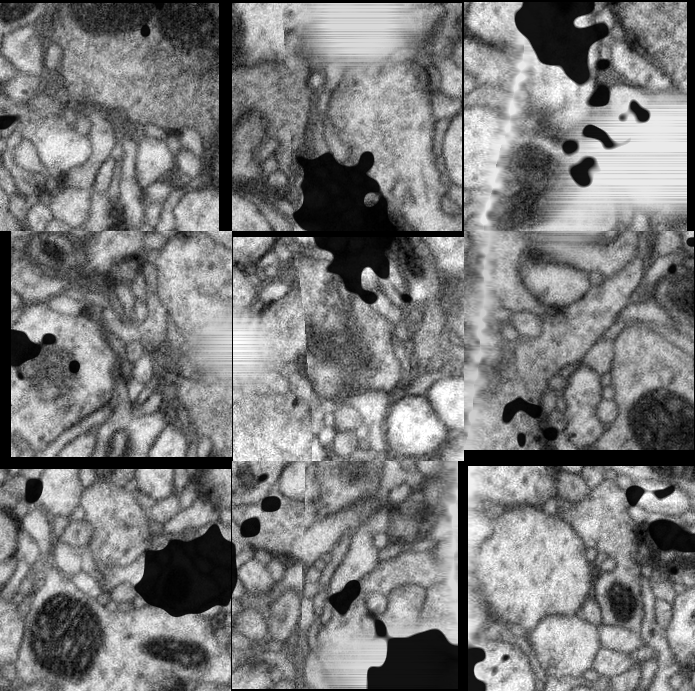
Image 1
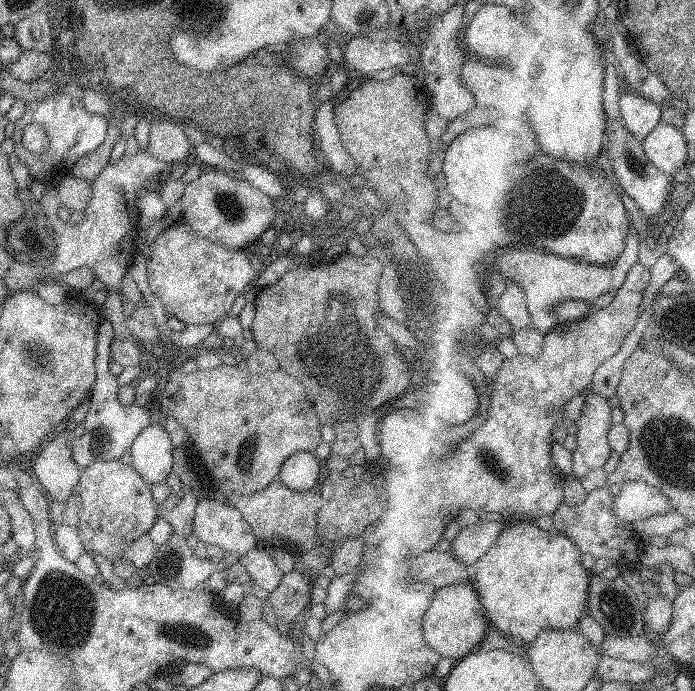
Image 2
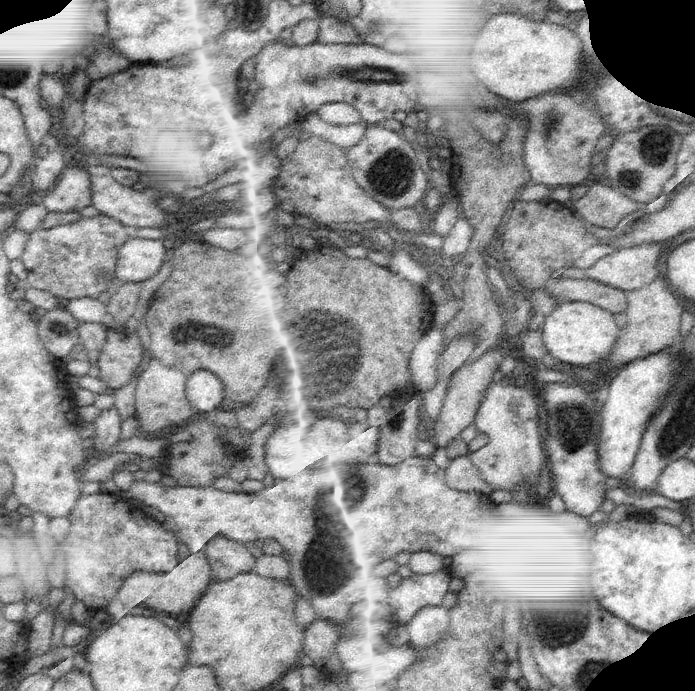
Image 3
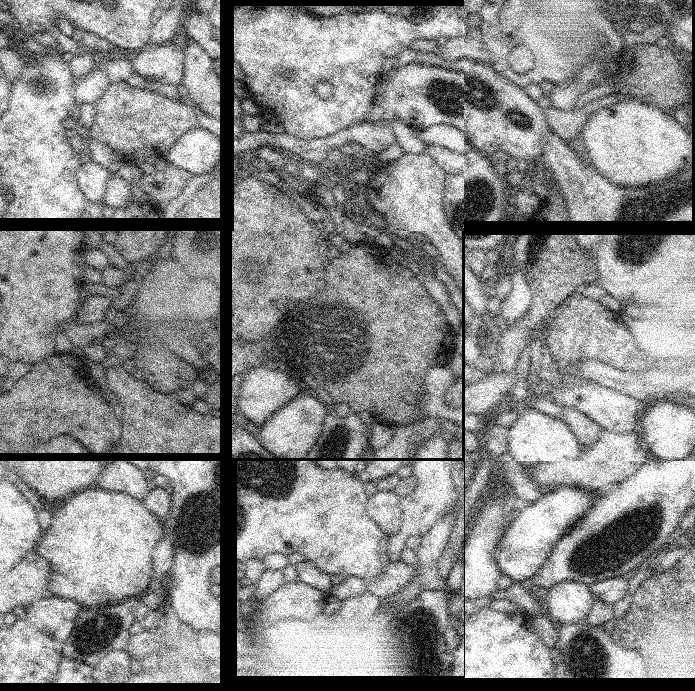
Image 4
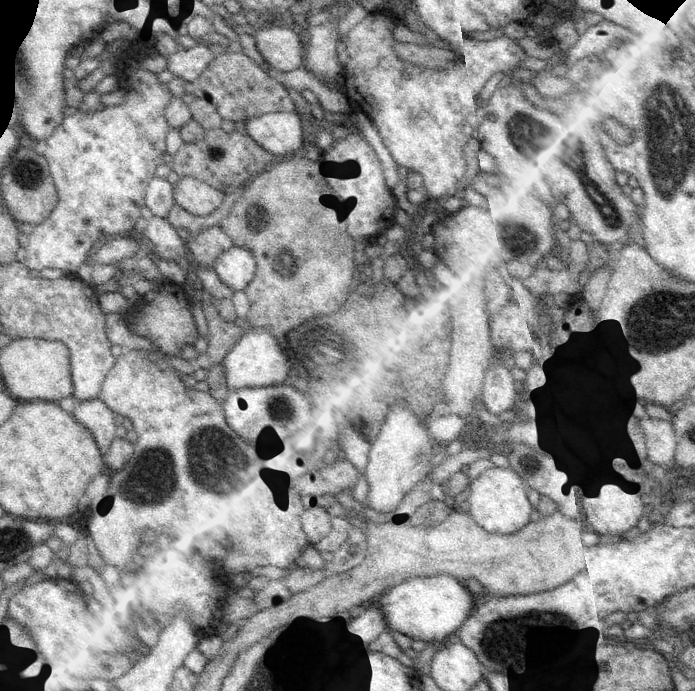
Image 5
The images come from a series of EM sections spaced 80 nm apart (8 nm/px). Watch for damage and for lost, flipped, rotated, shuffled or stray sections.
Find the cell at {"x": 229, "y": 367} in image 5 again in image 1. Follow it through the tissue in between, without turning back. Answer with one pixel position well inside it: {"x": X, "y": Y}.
{"x": 413, "y": 430}

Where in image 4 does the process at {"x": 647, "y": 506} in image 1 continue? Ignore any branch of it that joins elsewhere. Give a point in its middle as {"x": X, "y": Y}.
{"x": 249, "y": 496}

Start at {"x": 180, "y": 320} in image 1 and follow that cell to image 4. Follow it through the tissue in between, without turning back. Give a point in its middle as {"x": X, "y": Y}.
{"x": 408, "y": 193}

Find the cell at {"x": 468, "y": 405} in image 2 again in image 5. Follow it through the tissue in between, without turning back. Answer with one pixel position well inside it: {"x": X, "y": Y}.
{"x": 259, "y": 416}

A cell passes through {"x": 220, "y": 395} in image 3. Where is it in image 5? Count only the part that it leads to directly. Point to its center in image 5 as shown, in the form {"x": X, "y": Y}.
{"x": 235, "y": 267}

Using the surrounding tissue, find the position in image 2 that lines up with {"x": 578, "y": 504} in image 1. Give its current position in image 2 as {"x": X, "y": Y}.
{"x": 577, "y": 513}

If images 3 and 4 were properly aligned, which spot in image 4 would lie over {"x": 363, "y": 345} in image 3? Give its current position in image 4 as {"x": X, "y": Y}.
{"x": 375, "y": 353}

